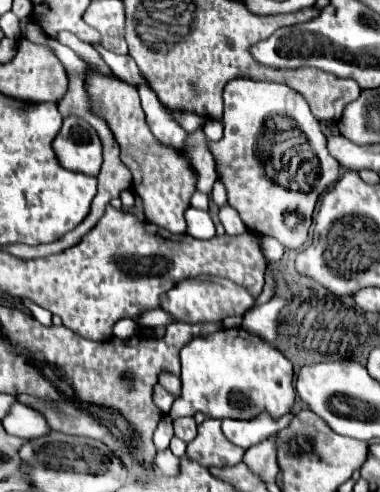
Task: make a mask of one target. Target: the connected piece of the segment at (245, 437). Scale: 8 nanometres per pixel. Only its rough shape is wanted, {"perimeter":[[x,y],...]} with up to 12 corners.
{"perimeter":[[294,412],[252,420],[224,418],[224,434],[236,446],[250,446],[284,430]]}

